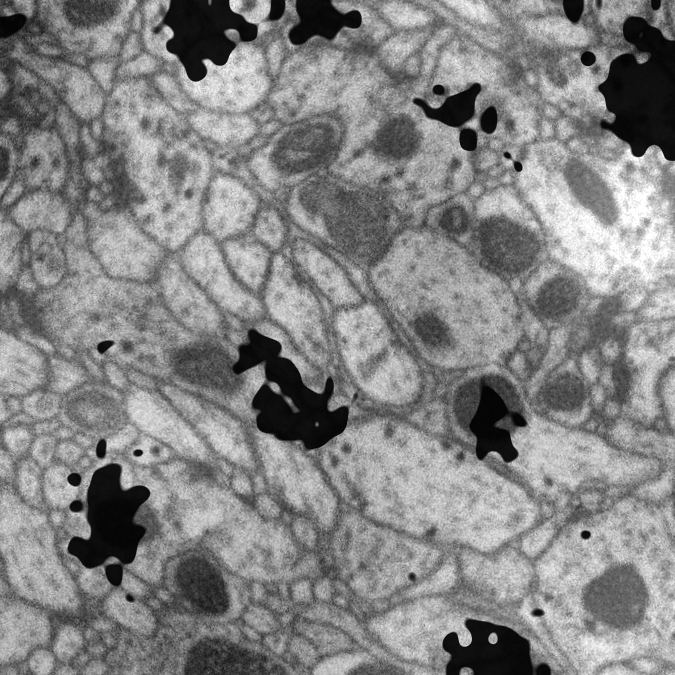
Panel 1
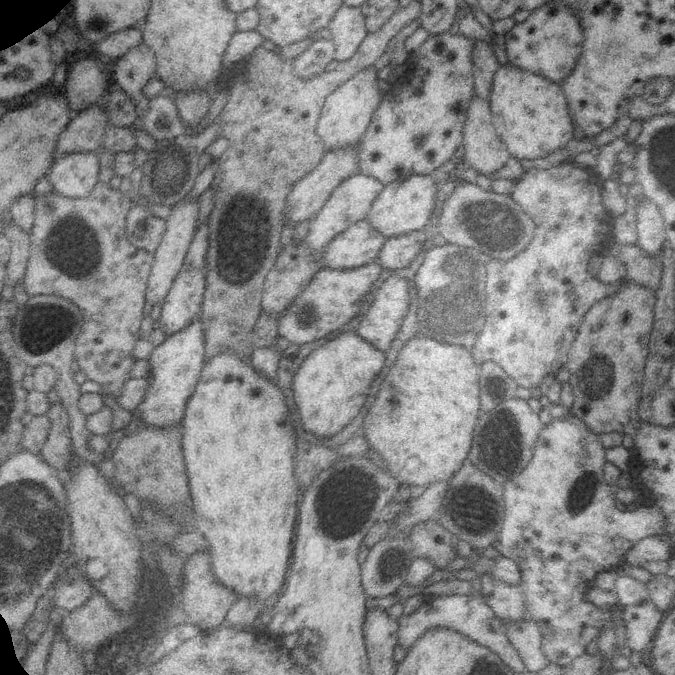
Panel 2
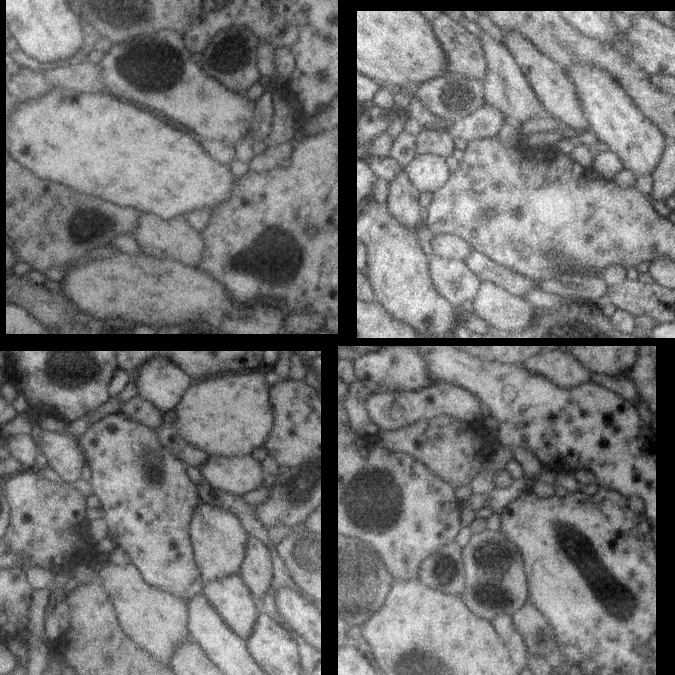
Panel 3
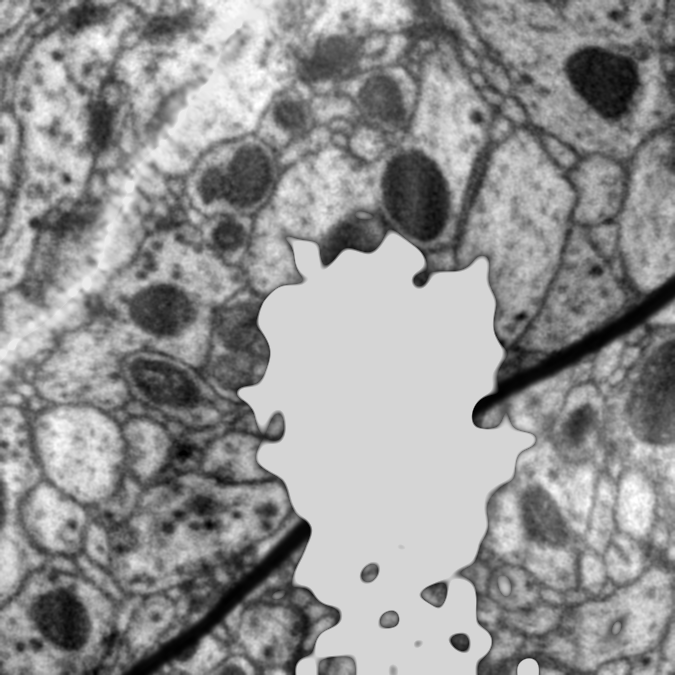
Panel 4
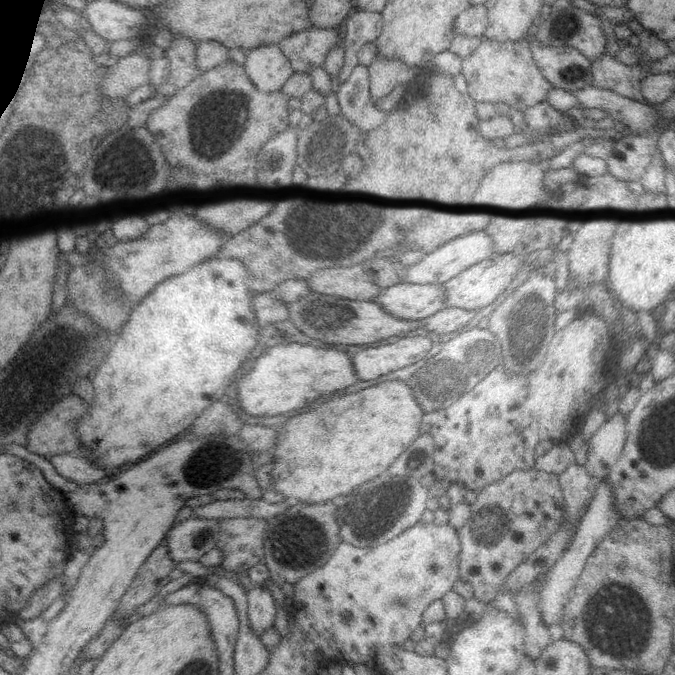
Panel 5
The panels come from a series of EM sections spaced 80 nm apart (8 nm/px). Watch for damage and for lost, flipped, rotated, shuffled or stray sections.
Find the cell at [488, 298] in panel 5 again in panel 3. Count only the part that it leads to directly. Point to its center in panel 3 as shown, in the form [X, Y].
[218, 541]

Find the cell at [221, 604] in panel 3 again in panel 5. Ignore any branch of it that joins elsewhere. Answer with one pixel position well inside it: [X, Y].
[412, 302]

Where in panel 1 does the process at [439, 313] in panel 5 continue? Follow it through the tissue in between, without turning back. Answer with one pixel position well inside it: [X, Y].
[268, 228]

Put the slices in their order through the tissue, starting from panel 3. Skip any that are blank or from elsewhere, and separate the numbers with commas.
3, 4, 1, 2, 5

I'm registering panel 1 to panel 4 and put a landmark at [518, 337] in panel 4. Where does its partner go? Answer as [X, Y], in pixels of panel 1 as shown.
[344, 499]

